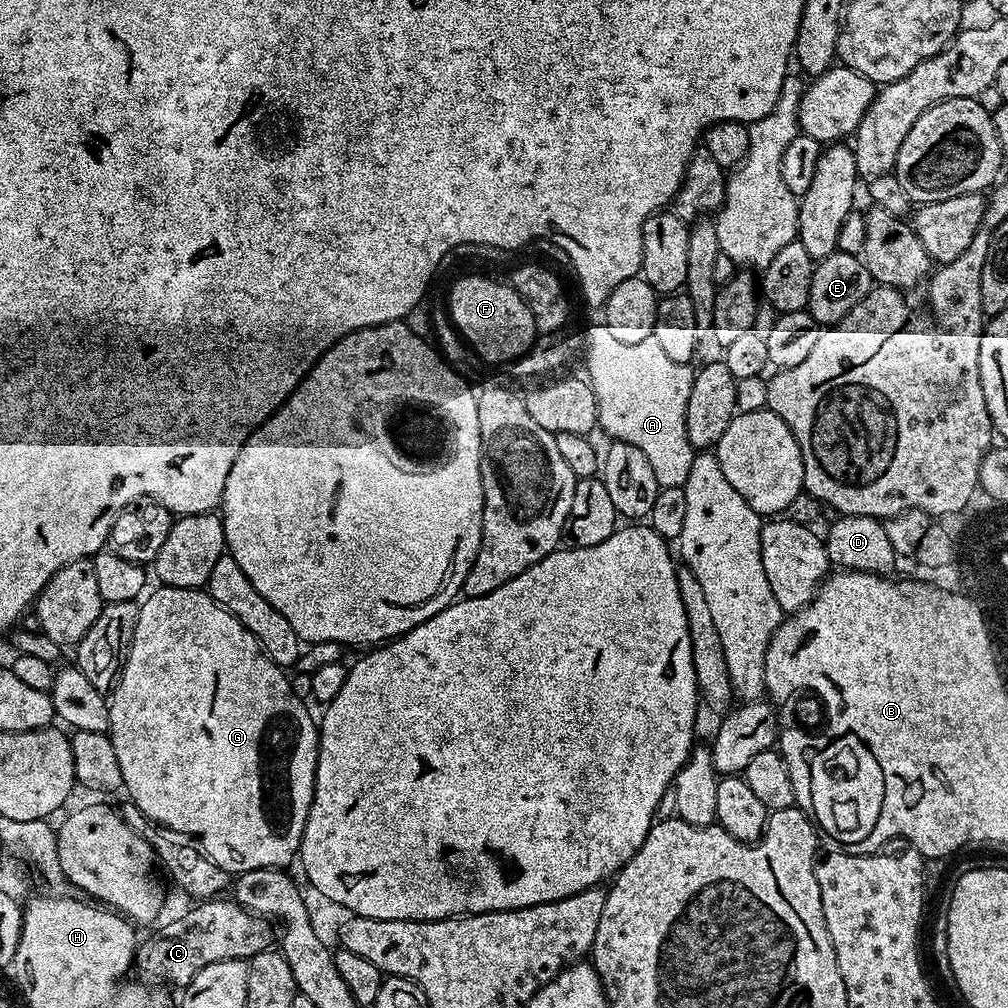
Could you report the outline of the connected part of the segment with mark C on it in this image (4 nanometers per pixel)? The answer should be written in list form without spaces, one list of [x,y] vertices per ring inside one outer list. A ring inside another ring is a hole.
[[[213,898],[197,903],[197,908],[182,913],[177,920],[169,924],[161,923],[155,929],[157,932],[141,948],[139,945],[135,949],[135,971],[140,971],[144,975],[141,977],[148,982],[183,986],[190,983],[199,972],[206,970],[206,966],[214,966],[214,962],[247,962],[254,954],[269,951],[274,944],[273,921],[248,911],[235,899],[224,899]]]

